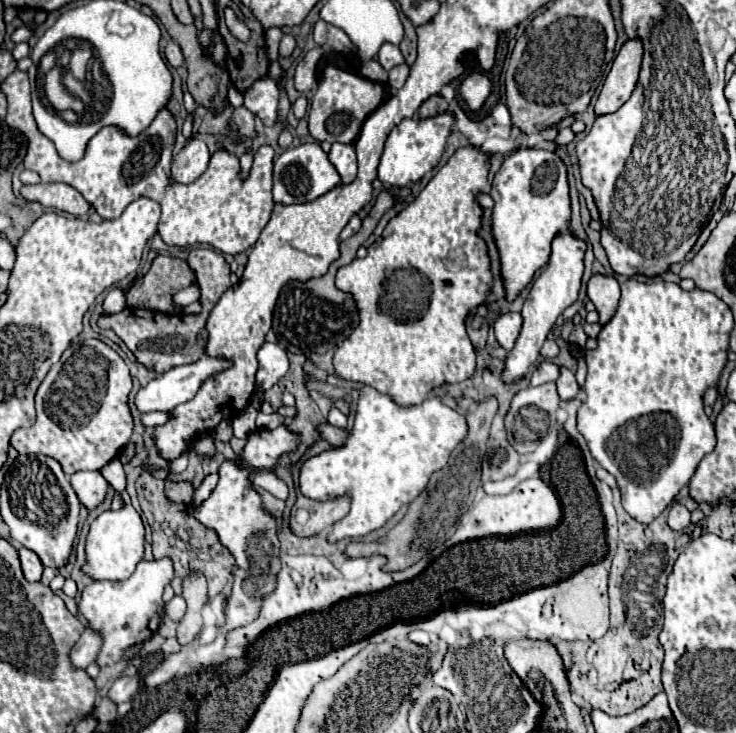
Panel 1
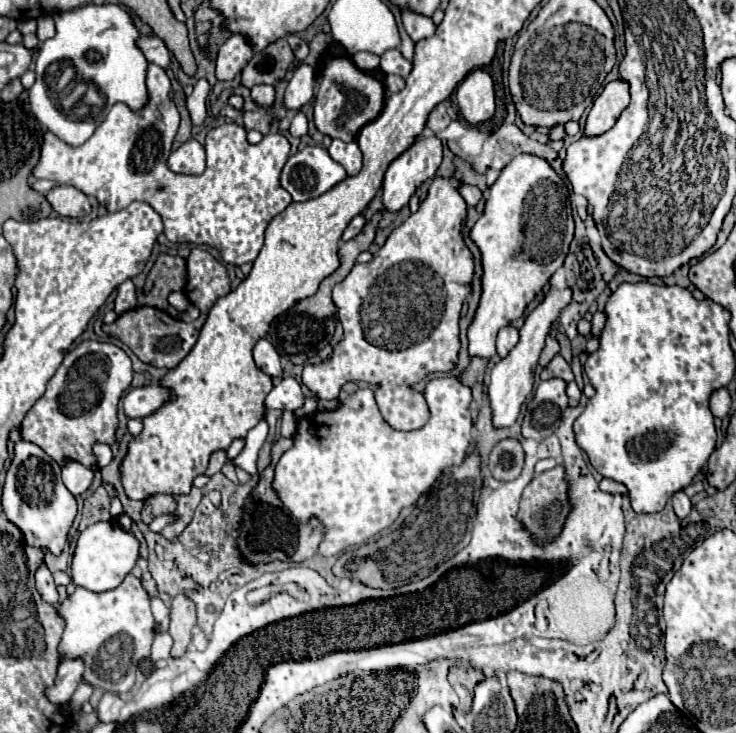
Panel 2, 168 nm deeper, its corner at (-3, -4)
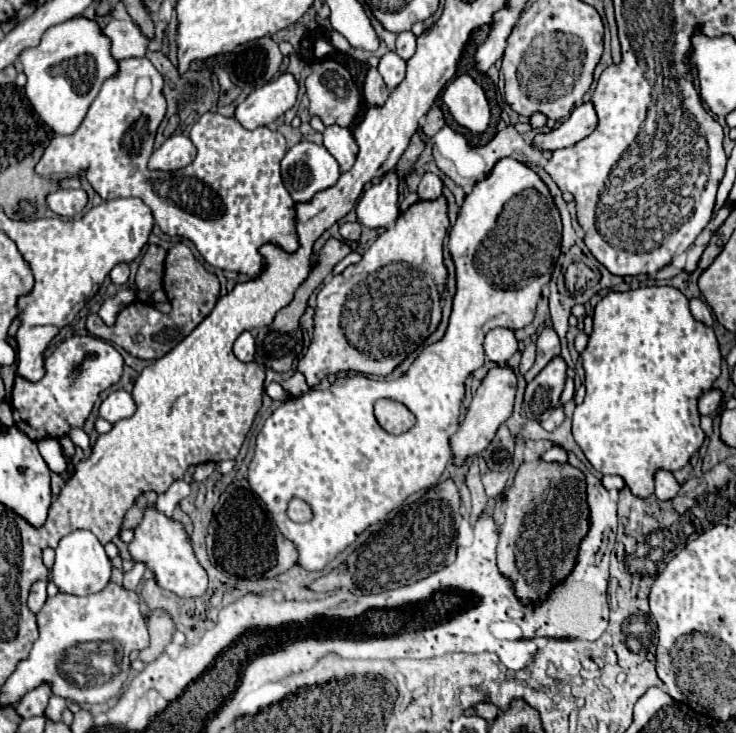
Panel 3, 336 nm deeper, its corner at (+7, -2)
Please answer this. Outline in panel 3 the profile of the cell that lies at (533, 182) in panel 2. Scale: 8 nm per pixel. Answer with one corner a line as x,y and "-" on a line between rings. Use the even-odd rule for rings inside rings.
504,157
492,171
474,185
460,207
458,221
450,229
450,253
456,263
456,295
446,335
426,347
412,363
404,377
382,381
364,375
336,379
330,389
310,389
306,395
284,401
264,423
256,437
256,453
248,467
248,481
258,497
264,501
268,516
282,531
282,535
298,547
298,563
308,571
320,571
340,551
344,551
370,525
384,521
384,517
400,507
406,497
420,489
428,489
440,481
444,467
452,459
450,437
458,431
460,405
464,399
466,377
482,367
486,355
482,341
494,327
520,329
534,319
536,303
542,287
550,281
554,263
560,255
562,221
546,183
524,163
-
388,397
402,401
416,415
414,429
402,435
390,435
376,423
372,405
376,399
-
300,497
312,507
312,521
294,523
288,519
288,503

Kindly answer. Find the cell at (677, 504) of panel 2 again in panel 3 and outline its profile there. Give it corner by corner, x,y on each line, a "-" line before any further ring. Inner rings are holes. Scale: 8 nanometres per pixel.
658,471
654,479
656,479
656,493
654,495
660,501
670,501
678,495
680,485
678,485
678,481
674,479
674,475
670,471

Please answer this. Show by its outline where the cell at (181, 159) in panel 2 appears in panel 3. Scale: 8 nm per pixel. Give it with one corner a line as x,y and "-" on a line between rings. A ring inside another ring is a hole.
172,135
164,141
160,149
156,149
150,157
148,167
160,171
176,171
190,165
196,157
194,143
186,135

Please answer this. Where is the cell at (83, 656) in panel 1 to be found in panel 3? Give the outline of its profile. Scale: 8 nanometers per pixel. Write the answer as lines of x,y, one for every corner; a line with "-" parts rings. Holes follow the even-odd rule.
42,683
36,689
32,689
30,693
26,693
20,703
16,705
20,717
34,717
34,715
44,715
44,709
48,705
48,699
52,695
52,687
50,683

